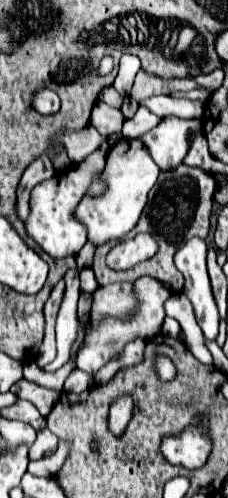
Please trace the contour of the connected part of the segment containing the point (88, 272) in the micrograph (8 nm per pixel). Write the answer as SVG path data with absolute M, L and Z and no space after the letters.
M91 268L81 270L79 276L81 276L81 290L83 290L83 292L93 294L93 292L99 288L99 282L97 282L97 278L93 276L93 270L91 270Z

